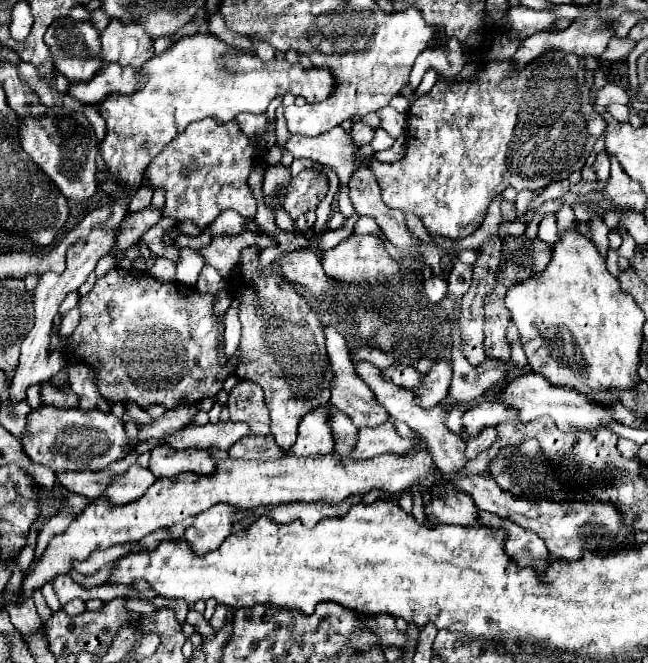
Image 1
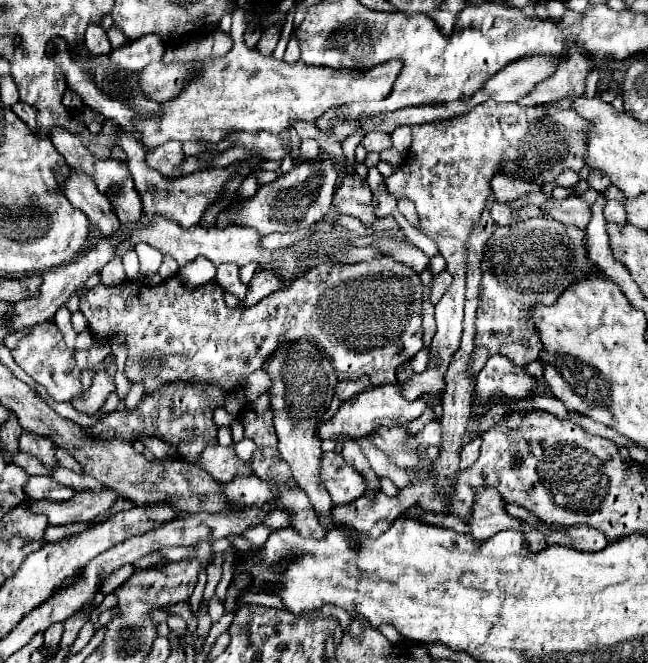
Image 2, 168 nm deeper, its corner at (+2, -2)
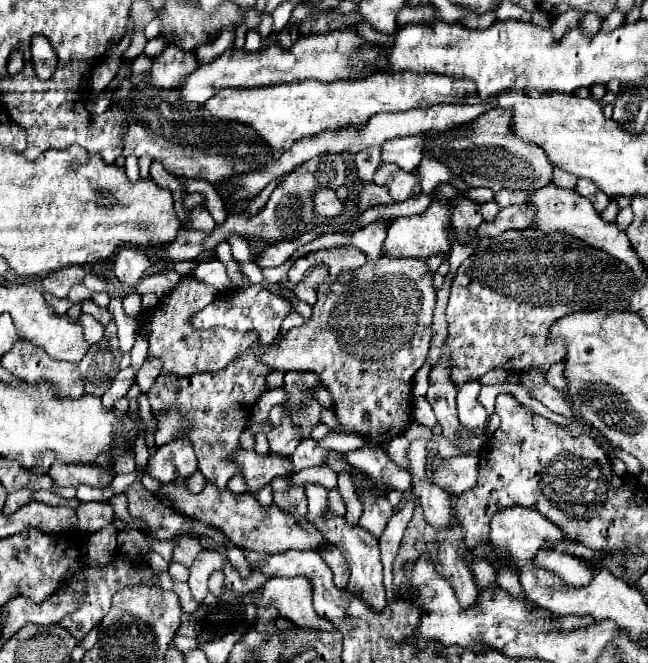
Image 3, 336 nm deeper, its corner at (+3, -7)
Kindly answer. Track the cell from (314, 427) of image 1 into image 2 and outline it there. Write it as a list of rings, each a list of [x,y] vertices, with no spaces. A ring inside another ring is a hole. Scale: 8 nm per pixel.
[[[395,383],[395,385],[379,385],[379,387],[373,387],[369,391],[363,391],[363,393],[357,393],[355,397],[347,399],[341,403],[341,407],[337,409],[337,413],[329,419],[329,421],[321,421],[317,425],[317,431],[315,435],[321,439],[321,441],[327,441],[327,439],[333,439],[333,441],[339,441],[343,437],[363,437],[367,435],[371,429],[375,429],[377,425],[403,425],[407,421],[413,421],[417,419],[419,415],[423,415],[423,411],[427,409],[429,401],[427,401],[427,395],[423,397],[417,397],[413,401],[405,399],[403,393],[401,393],[401,383]]]

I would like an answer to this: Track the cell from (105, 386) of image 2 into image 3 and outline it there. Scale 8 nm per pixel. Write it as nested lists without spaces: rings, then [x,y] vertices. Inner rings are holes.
[[[124,368],[118,372],[118,376],[114,378],[110,390],[102,396],[102,404],[104,406],[112,406],[118,398],[126,396],[126,392],[130,390],[130,386],[134,384],[134,376],[136,376],[136,370],[134,368]]]

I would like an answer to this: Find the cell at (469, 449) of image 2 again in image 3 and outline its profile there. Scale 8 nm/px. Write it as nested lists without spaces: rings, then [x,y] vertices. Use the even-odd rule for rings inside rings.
[[[454,456],[436,468],[432,480],[436,486],[454,492],[454,496],[464,494],[476,486],[478,478],[478,456]]]

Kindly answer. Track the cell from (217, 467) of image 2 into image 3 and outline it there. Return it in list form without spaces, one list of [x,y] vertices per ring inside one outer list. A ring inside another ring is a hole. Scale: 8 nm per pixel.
[[[238,448],[234,452],[234,460],[240,466],[240,474],[246,478],[250,492],[262,488],[274,478],[286,478],[294,474],[294,464],[286,456],[278,454],[256,454],[246,448]]]

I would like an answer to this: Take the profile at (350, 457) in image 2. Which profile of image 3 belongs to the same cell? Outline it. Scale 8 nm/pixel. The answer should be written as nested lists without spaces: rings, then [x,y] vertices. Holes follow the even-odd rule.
[[[360,492],[360,502],[364,504],[364,514],[360,518],[360,526],[368,530],[374,538],[380,538],[390,516],[394,514],[394,508],[386,498],[374,498],[370,492]]]

